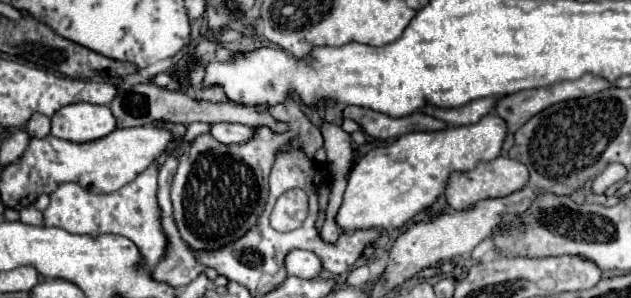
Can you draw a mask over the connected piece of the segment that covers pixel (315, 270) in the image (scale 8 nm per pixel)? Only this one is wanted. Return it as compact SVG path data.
M296 250L296 252L288 254L288 258L286 258L286 270L288 270L290 276L312 280L312 278L320 278L322 262L320 262L320 258L314 252Z

